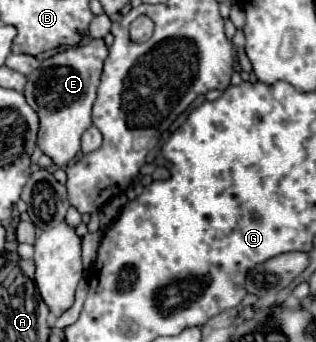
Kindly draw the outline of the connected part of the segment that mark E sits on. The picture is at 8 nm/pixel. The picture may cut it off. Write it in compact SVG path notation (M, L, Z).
M91 40L85 46L63 50L47 60L27 76L25 100L39 116L39 142L43 154L47 154L55 166L65 168L81 150L81 136L91 126L91 106L99 86L103 60L107 58L107 46L103 40Z

